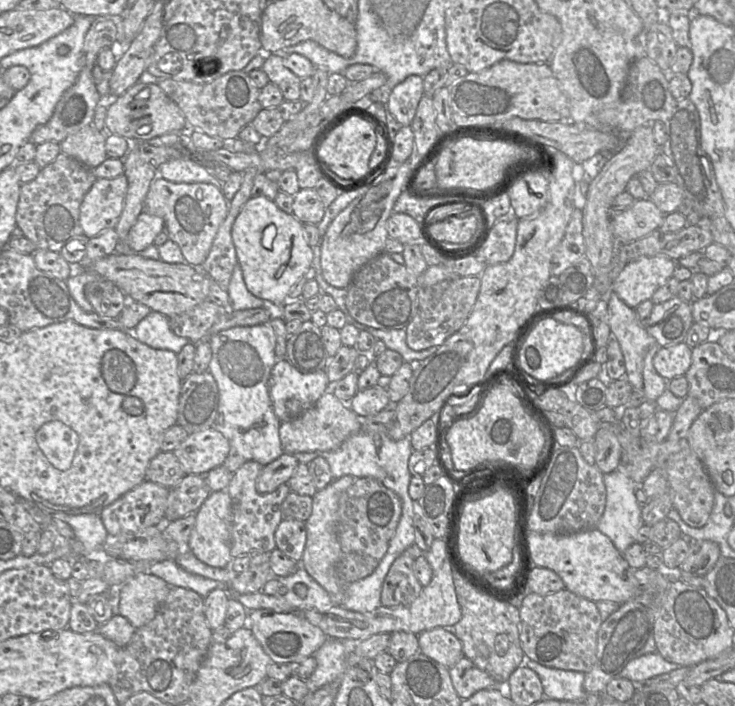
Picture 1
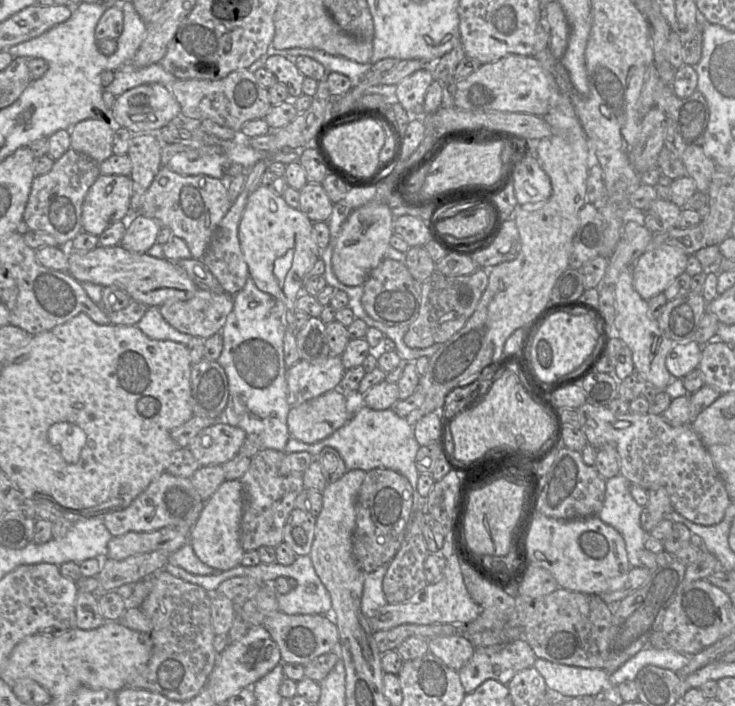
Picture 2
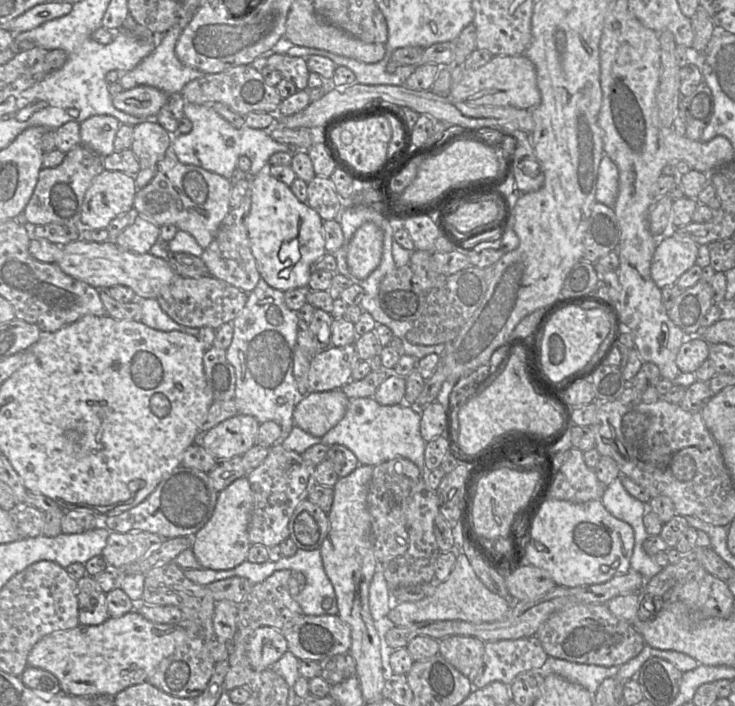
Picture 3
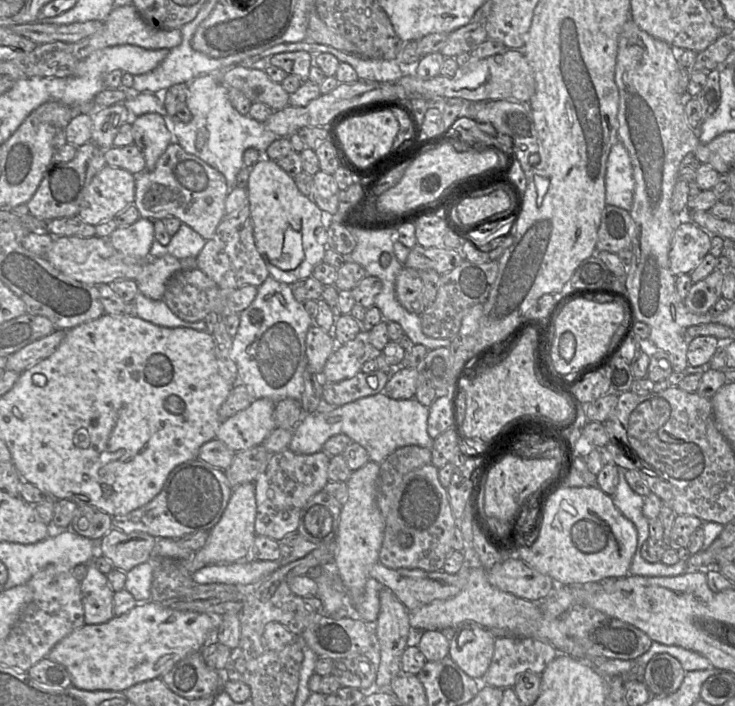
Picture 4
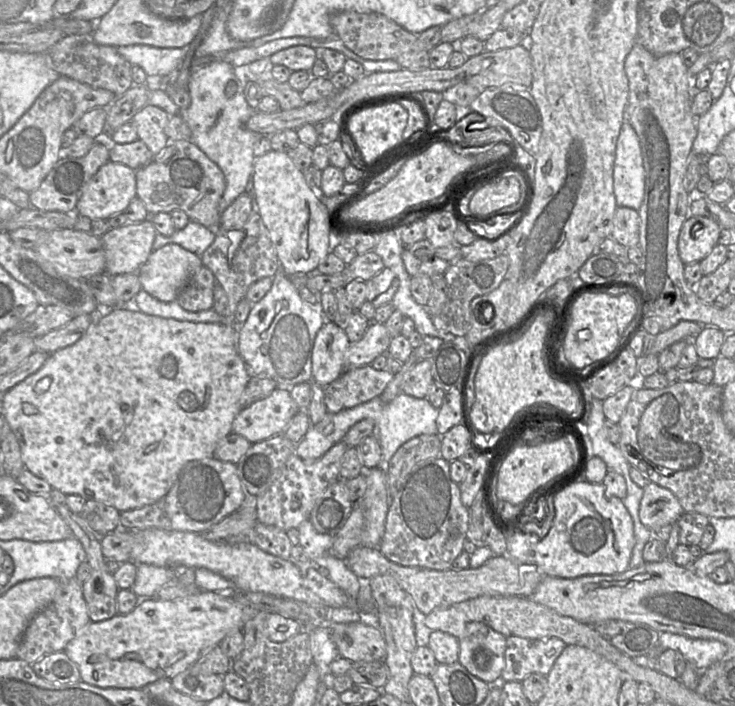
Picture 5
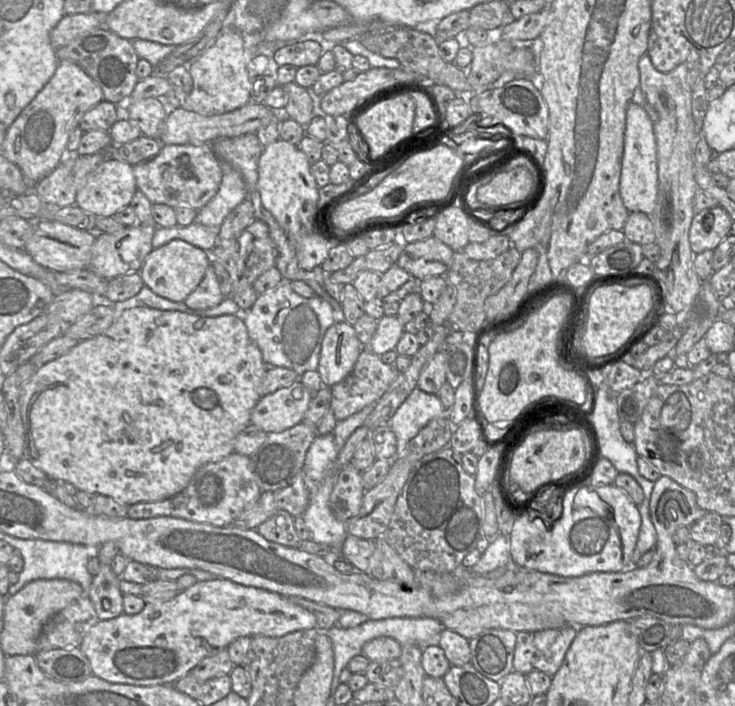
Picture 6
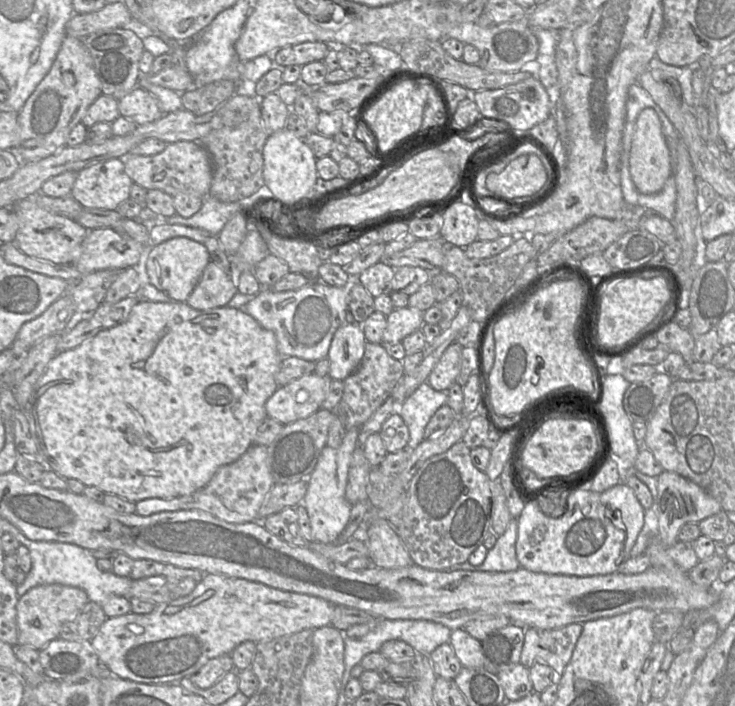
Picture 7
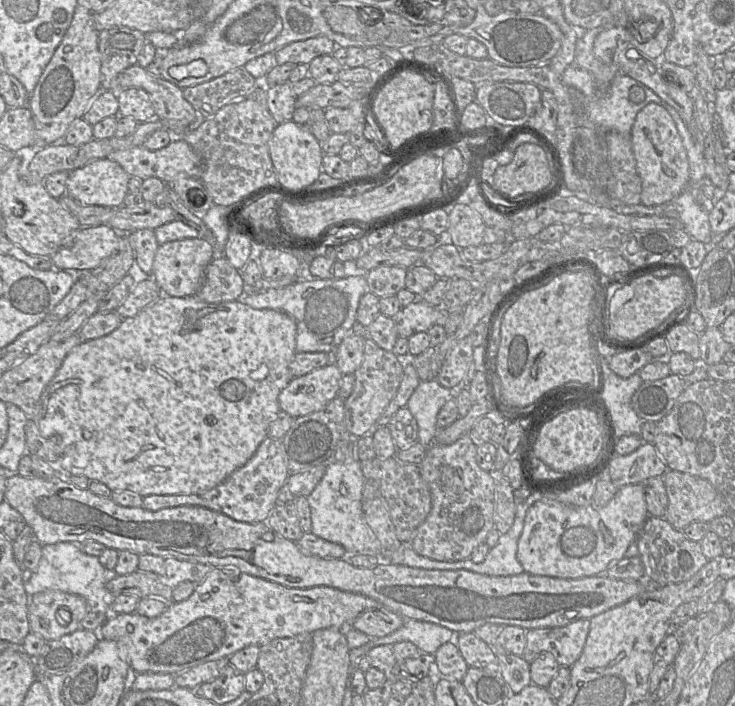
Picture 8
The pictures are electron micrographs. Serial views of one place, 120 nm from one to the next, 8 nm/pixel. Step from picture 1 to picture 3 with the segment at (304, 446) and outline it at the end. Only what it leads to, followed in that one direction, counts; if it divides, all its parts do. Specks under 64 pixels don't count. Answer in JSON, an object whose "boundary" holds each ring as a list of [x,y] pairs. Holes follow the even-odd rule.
{"boundary":[[[341,389],[309,393],[294,408],[294,425],[312,436],[324,436],[344,418],[349,400]]]}

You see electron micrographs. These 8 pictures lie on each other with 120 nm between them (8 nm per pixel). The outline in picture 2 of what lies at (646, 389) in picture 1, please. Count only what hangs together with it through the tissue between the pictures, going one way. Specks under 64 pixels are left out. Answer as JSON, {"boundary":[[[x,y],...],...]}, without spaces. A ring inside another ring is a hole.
{"boundary":[[[632,267],[621,272],[615,285],[615,333],[613,338],[620,338],[632,352],[634,371],[640,374],[648,384],[665,389],[676,379],[666,368],[667,354],[674,346],[674,342],[667,338],[658,326],[657,320],[651,316],[646,300],[635,291],[632,281]]]}

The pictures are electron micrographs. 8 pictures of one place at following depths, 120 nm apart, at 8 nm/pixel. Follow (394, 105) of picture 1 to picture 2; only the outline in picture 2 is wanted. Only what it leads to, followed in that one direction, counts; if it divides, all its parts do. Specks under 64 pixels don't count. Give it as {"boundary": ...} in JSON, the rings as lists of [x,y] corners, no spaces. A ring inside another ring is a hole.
{"boundary":[[[431,66],[407,76],[396,85],[397,102],[413,116],[421,116],[425,94],[433,81]]]}

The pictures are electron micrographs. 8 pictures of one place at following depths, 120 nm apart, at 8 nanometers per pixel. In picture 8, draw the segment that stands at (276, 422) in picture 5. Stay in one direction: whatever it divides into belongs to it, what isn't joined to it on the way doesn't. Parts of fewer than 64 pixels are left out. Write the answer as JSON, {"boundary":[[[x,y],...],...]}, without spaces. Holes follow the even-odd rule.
{"boundary":[[[334,364],[293,378],[279,394],[280,410],[294,418],[323,410],[337,397],[342,377]]]}

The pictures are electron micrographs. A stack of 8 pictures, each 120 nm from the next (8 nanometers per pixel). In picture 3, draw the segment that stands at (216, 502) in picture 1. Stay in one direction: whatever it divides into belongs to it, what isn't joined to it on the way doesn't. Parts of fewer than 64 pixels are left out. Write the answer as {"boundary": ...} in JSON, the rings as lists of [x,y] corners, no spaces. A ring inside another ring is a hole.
{"boundary":[[[247,476],[232,482],[218,493],[214,512],[208,522],[192,537],[193,552],[202,568],[230,570],[247,560],[251,547],[248,526],[253,507],[253,494]]]}

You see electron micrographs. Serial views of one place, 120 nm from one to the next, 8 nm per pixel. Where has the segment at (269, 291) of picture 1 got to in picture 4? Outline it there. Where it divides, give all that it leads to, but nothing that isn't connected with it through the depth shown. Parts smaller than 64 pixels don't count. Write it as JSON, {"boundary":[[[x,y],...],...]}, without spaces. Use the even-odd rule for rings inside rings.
{"boundary":[[[262,157],[254,166],[247,186],[256,248],[269,275],[291,285],[312,276],[313,269],[323,262],[327,249],[327,216],[310,198],[297,188],[276,161]]]}

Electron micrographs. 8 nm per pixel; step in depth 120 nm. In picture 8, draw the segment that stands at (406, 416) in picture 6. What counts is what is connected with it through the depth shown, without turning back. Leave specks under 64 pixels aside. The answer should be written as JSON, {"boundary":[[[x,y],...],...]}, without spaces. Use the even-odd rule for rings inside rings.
{"boundary":[[[437,380],[421,381],[406,407],[418,425],[418,442],[430,446],[438,433],[437,416],[444,404],[454,397],[454,390],[445,388]]]}

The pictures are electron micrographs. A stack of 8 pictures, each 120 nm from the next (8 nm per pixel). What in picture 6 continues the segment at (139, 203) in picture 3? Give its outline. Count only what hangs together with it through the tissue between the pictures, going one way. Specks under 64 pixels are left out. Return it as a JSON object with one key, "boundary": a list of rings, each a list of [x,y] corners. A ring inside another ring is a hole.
{"boundary":[[[211,143],[165,144],[156,156],[136,164],[133,169],[137,189],[142,191],[152,204],[166,204],[173,208],[186,205],[197,211],[216,195],[223,176],[221,161]]]}

